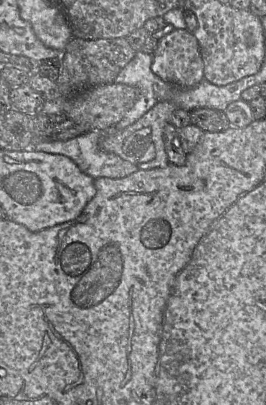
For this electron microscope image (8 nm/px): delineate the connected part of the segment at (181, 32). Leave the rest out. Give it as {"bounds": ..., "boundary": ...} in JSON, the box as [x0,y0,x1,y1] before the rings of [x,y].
{"bounds":[151,29,204,88],"boundary":[[[174,29],[158,40],[151,70],[163,81],[183,88],[204,79],[203,60],[197,39],[187,29]]]}

